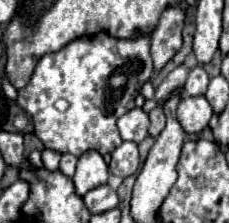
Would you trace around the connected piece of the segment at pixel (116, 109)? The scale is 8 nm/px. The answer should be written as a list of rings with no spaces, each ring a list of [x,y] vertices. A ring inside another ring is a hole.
[[[100,32],[92,38],[72,40],[58,52],[44,54],[28,86],[18,90],[18,106],[32,116],[34,134],[46,148],[74,156],[96,150],[104,156],[122,144],[116,120],[134,108],[134,98],[150,74],[152,60],[148,36],[118,40]],[[60,102],[68,106],[60,110]]]

